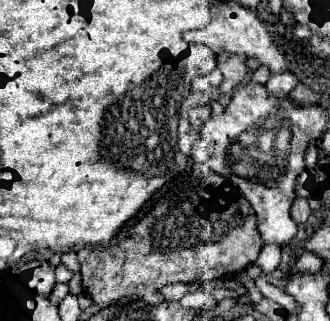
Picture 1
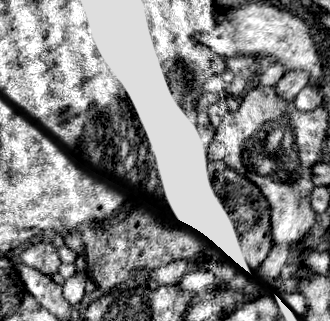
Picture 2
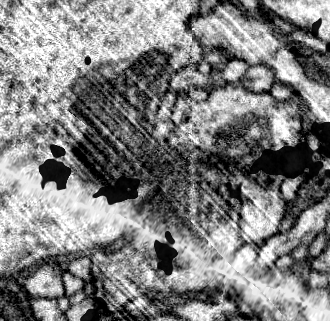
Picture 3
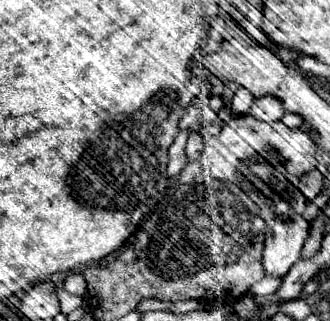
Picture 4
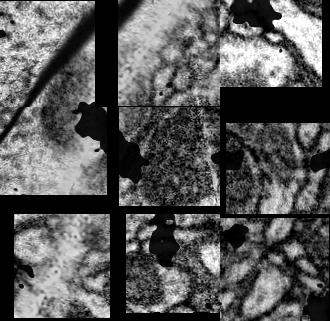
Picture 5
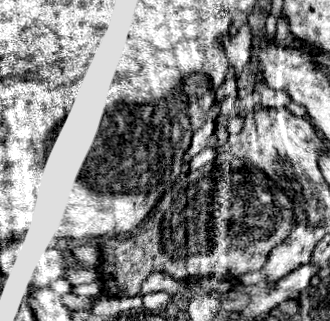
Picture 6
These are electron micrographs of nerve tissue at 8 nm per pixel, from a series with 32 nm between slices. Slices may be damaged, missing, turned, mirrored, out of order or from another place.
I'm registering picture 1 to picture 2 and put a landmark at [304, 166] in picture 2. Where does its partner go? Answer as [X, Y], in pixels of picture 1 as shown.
[292, 170]

